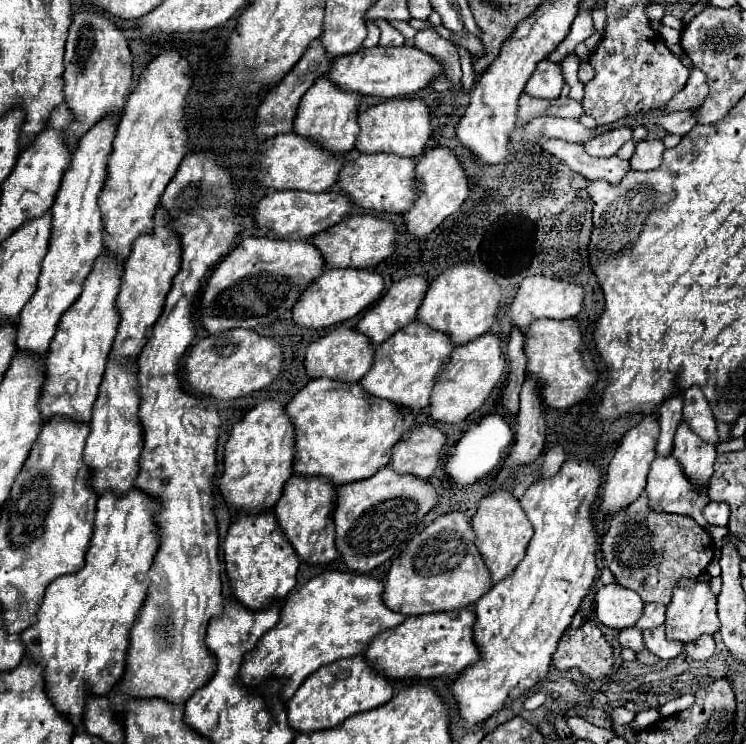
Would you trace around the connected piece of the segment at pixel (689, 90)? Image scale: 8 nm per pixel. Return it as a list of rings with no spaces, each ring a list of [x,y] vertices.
[[[687,66],[687,68],[691,70],[691,76],[689,76],[685,88],[679,90],[679,94],[673,100],[669,100],[669,106],[665,106],[665,110],[661,110],[661,116],[677,112],[677,110],[695,110],[705,100],[705,94],[709,92],[709,88],[707,88],[703,72],[693,66]]]

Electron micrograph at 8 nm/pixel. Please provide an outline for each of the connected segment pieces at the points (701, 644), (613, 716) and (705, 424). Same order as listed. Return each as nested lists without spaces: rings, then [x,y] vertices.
[[[701,636],[697,642],[689,642],[691,646],[691,658],[695,660],[707,660],[711,658],[715,652],[715,641],[713,636]]]
[[[613,708],[613,712],[609,714],[609,720],[617,722],[621,726],[627,726],[627,724],[631,724],[635,720],[635,714],[629,712],[629,710],[625,710],[625,708]]]
[[[697,386],[685,392],[683,422],[687,422],[689,428],[699,434],[699,438],[703,438],[705,442],[717,444],[717,426],[711,414],[711,406]]]

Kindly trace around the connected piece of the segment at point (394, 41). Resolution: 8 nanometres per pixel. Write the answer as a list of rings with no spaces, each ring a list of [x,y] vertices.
[[[377,20],[375,24],[381,28],[379,46],[401,46],[405,42],[405,38],[401,36],[401,32],[393,30],[393,26],[387,20]]]

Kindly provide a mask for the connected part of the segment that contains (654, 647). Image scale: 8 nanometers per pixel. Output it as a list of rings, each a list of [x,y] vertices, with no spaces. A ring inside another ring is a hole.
[[[659,626],[659,628],[653,628],[653,630],[645,630],[643,638],[645,638],[645,648],[651,654],[655,654],[657,658],[661,658],[661,660],[671,660],[671,658],[679,656],[681,650],[683,650],[681,642],[669,642],[665,638],[665,626]]]

